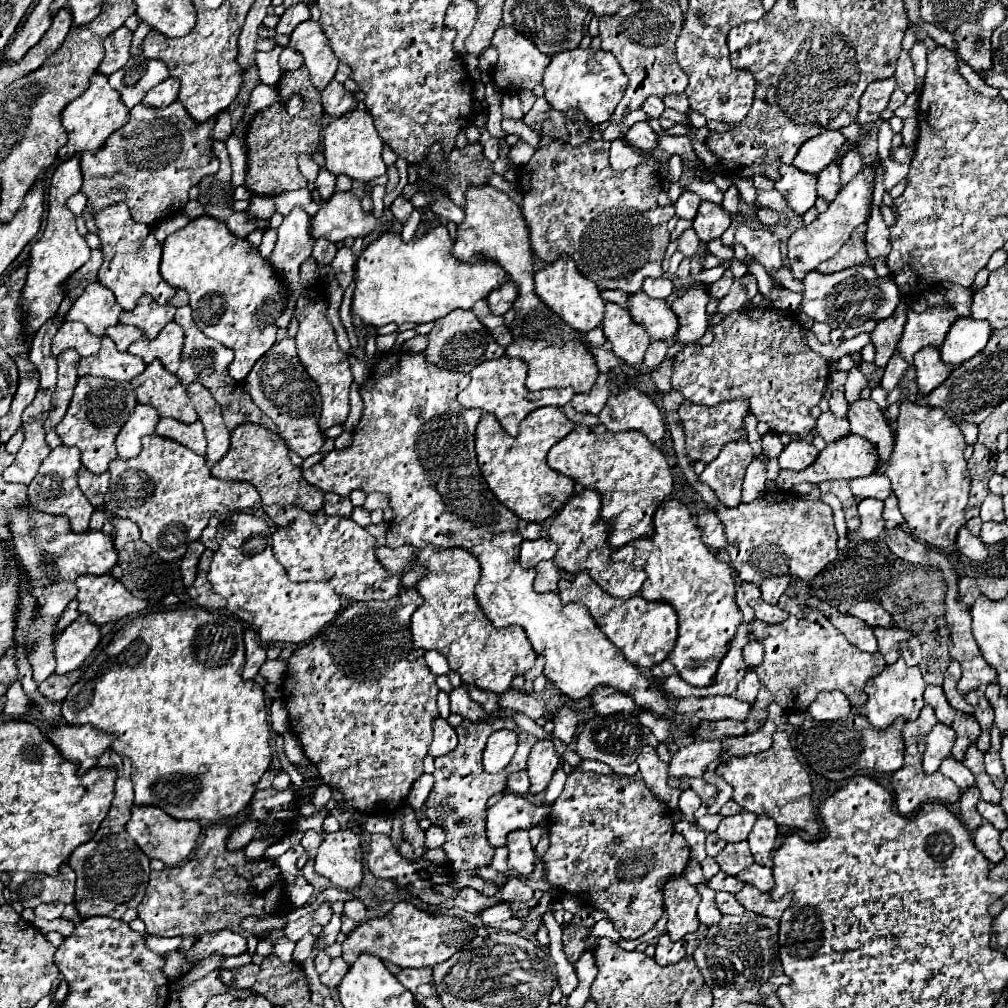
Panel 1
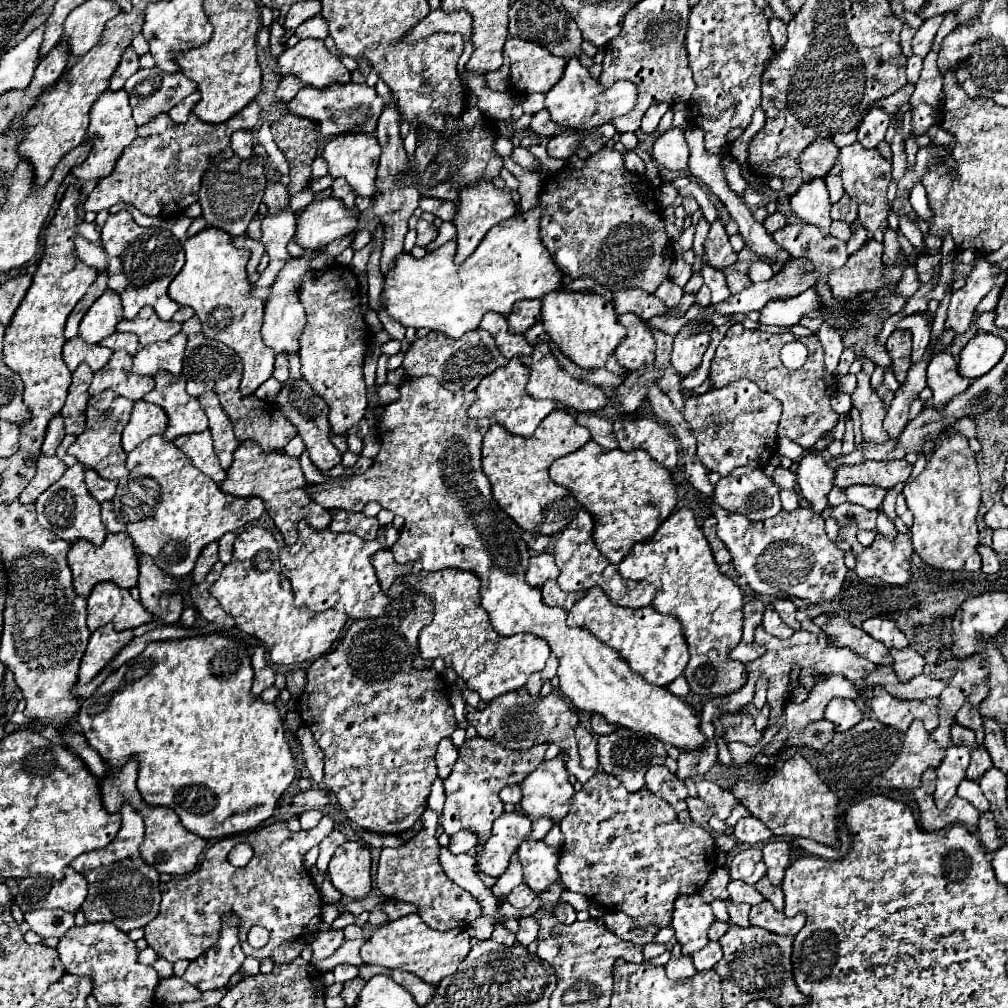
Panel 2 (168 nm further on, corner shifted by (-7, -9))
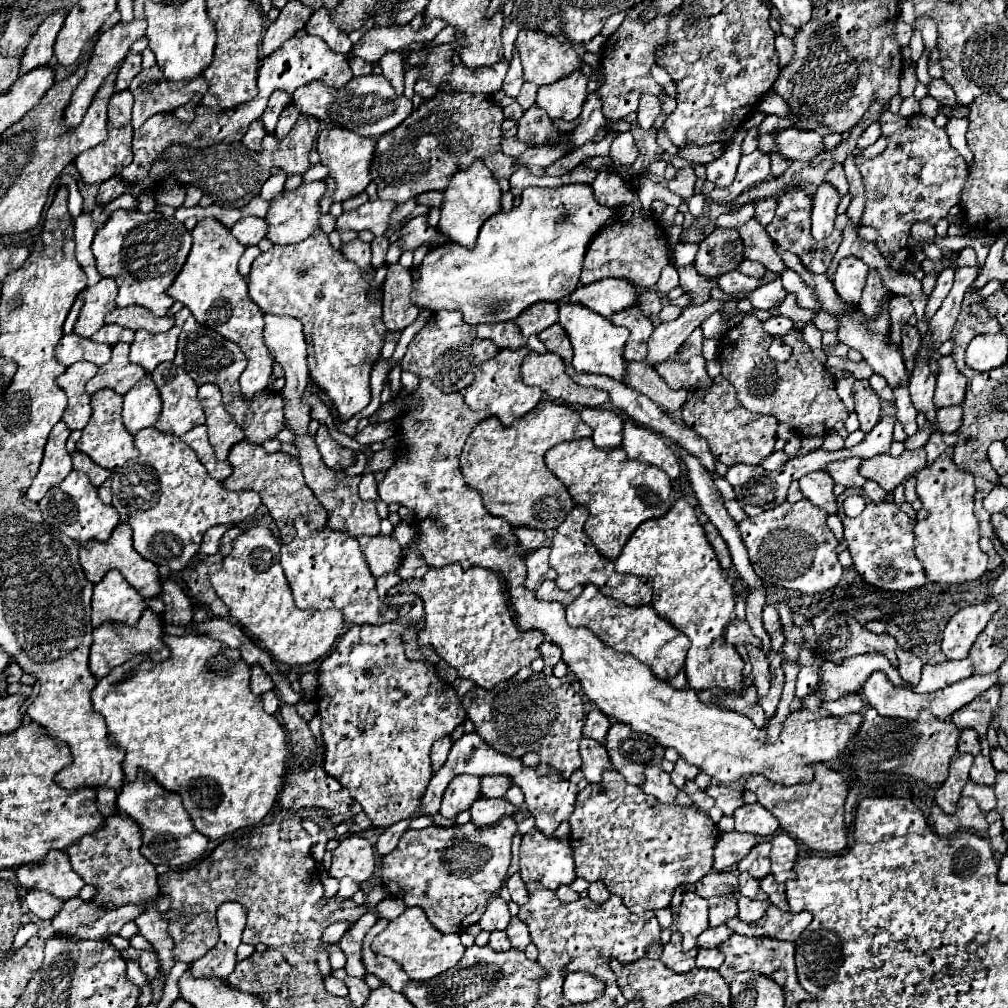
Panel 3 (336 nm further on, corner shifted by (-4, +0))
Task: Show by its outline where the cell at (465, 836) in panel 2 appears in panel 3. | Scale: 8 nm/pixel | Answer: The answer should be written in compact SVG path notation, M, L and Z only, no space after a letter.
M503 797L501 799L479 799L479 803L471 805L469 813L471 813L471 823L475 827L483 827L483 825L493 825L503 815L515 815L517 807L511 805Z

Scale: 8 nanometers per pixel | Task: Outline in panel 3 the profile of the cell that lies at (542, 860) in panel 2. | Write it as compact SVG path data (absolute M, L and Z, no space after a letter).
M531 829L521 839L519 873L523 883L539 883L551 891L557 891L559 885L569 885L577 877L571 859L571 843Z

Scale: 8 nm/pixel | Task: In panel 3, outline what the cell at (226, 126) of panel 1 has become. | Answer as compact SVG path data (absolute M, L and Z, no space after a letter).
M255 121L255 123L251 123L249 127L247 127L247 131L245 131L245 135L243 135L243 145L245 147L249 147L251 151L257 151L257 149L261 149L261 139L265 137L267 133L265 133L265 129L263 129L263 123L261 121Z

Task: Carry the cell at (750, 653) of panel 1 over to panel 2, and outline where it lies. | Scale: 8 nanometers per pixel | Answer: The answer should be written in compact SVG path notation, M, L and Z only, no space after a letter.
M740 642L738 646L734 646L734 650L730 650L730 656L734 658L734 660L738 660L738 662L750 662L750 660L756 660L756 658L760 658L762 654L764 654L766 650L762 648L762 646L758 646L756 642L752 642L752 644L746 644L746 642Z

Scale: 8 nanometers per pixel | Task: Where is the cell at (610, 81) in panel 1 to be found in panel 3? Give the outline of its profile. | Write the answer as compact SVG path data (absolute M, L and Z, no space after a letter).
M573 71L551 85L539 87L537 105L545 109L551 119L575 121L587 101L587 95L587 77L581 71Z

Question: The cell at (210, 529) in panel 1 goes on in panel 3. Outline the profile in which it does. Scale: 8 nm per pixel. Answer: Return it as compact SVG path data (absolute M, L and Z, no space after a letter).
M231 527L229 531L225 531L225 535L221 537L221 555L223 557L227 557L229 553L231 553L231 547L233 547L233 539L237 537L237 535L241 535L241 529L239 527Z

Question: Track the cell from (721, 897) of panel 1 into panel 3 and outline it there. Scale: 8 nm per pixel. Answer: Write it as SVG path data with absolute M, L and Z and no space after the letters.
M741 897L737 901L737 907L739 907L739 915L737 917L741 921L745 921L745 923L757 921L757 919L763 917L763 911L767 909L767 905L769 905L769 901L751 901L747 897Z

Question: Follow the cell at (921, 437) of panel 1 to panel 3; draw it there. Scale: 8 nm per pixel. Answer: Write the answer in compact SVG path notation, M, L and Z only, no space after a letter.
M945 453L935 459L933 465L927 465L917 473L917 495L921 499L921 509L917 511L917 525L915 525L915 557L923 563L925 575L929 581L937 583L963 583L975 581L987 571L987 555L979 549L979 525L973 513L973 495L977 487L973 483L973 475L959 465Z

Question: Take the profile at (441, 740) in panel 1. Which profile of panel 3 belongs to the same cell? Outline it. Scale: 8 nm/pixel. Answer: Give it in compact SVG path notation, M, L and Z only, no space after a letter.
M445 735L445 737L441 737L441 739L437 739L437 741L433 743L433 749L431 749L433 771L439 771L439 767L443 767L449 749L451 749L451 737L449 737L449 735Z

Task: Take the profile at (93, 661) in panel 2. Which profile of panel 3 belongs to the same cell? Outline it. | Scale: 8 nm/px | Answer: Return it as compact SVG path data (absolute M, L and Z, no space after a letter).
M145 609L139 623L135 627L127 627L121 623L103 623L101 627L93 629L93 645L91 645L91 655L89 655L89 671L93 673L95 679L101 679L103 675L107 675L113 667L125 663L127 659L131 659L137 653L149 653L149 657L153 661L163 661L169 657L167 647L163 647L163 629L161 629L161 619L157 613L153 613L151 609Z

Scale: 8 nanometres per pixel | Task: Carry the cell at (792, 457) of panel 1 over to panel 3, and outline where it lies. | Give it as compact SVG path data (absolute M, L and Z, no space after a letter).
M813 471L813 473L803 475L803 479L799 479L799 487L805 499L825 509L827 513L837 513L837 503L833 495L835 481L827 471Z

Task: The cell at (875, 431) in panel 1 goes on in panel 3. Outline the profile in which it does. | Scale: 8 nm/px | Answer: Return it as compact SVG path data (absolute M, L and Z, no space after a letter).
M857 379L853 385L853 399L855 399L855 411L859 415L859 423L861 423L859 429L867 433L881 419L879 395L871 389L867 379Z

